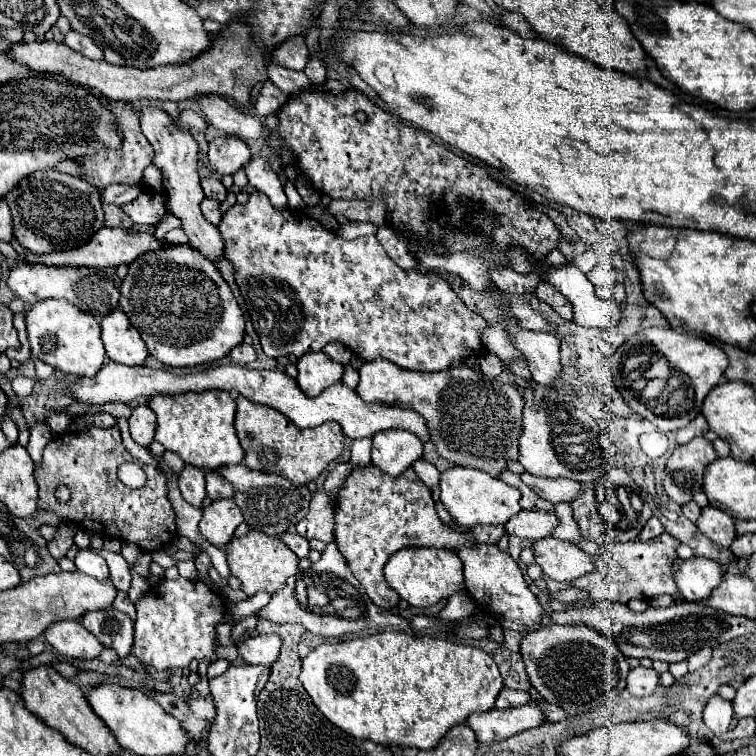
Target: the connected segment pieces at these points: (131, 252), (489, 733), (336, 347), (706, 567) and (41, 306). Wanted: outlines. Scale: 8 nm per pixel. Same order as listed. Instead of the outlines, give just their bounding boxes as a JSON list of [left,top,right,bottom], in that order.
[[21,227,161,269],[467,699,545,745],[323,341,353,365],[673,557,725,601],[25,299,105,377]]

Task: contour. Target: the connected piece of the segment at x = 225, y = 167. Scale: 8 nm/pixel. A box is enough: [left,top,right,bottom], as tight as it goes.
[207,135,251,175]

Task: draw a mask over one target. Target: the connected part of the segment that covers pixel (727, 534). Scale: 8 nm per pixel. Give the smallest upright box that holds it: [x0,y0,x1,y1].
[697,505,737,547]

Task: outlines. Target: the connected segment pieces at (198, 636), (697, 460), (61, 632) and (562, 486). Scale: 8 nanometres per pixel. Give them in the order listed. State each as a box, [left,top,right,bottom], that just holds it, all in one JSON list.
[[133,577,225,671],[663,437,717,505],[45,621,105,659],[521,473,581,503]]

